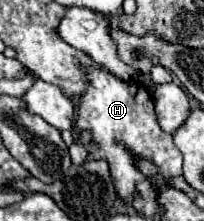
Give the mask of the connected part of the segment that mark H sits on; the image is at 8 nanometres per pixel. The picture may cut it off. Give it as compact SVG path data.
M92 66L86 72L86 78L90 80L90 88L84 92L80 104L78 104L78 128L80 130L92 130L92 140L106 152L106 160L110 164L110 174L114 178L114 186L118 196L130 204L134 196L134 184L138 180L144 180L144 174L140 174L132 164L132 154L152 160L160 166L160 172L166 178L174 178L182 174L182 154L172 144L172 134L166 134L160 130L156 122L154 112L154 100L152 94L138 82L122 82L116 76L112 76L108 70L98 70Z

